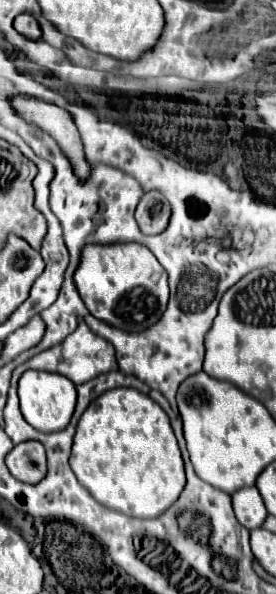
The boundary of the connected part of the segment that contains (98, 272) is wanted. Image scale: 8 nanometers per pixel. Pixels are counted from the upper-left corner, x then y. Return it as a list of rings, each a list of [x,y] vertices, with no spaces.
[[[135,242],[87,246],[75,272],[75,284],[87,310],[95,318],[127,332],[143,332],[159,322],[169,300],[165,268],[149,248]]]

